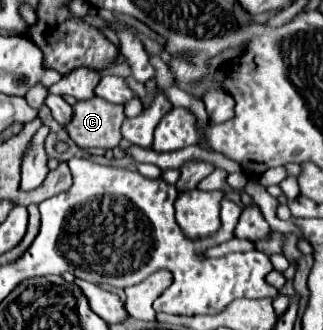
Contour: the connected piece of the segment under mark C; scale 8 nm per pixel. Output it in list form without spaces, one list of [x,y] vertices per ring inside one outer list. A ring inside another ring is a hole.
[[[90,98],[72,106],[72,120],[64,130],[82,148],[116,148],[122,140],[122,122],[124,106],[110,104],[104,98]]]

